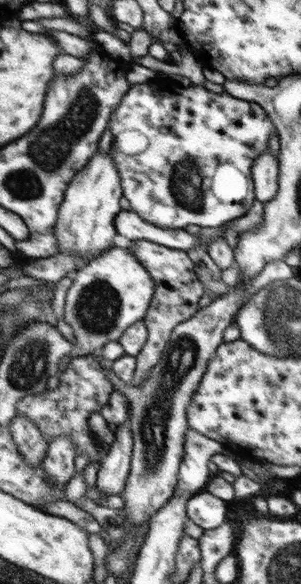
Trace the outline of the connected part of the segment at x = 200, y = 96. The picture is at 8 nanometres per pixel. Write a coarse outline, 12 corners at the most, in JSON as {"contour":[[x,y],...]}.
{"contour":[[132,84],[107,126],[123,196],[164,229],[254,203],[258,103]]}

